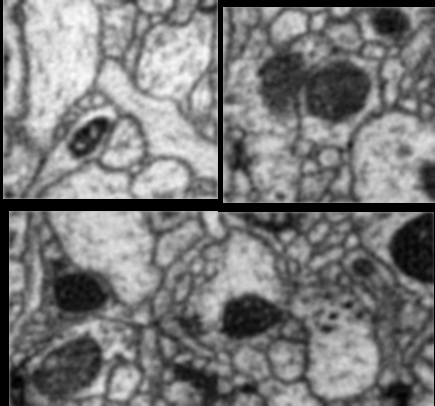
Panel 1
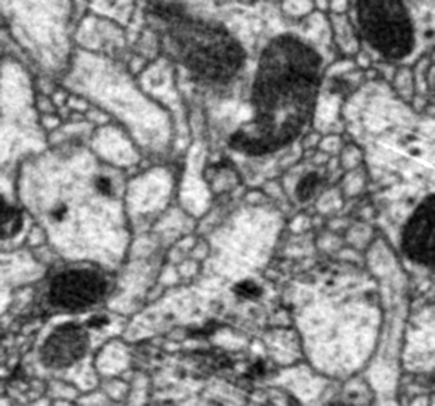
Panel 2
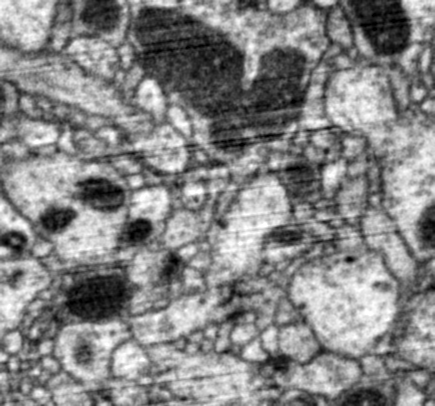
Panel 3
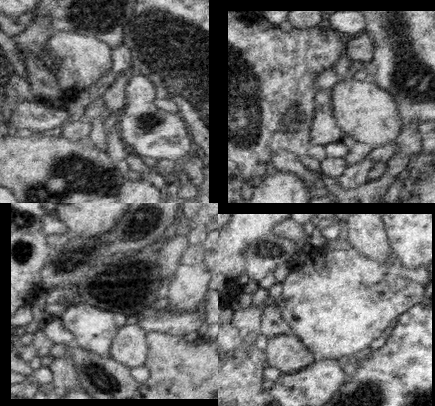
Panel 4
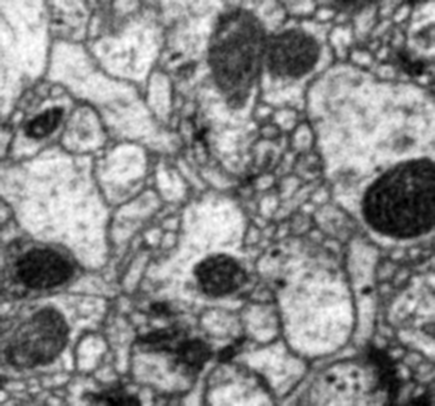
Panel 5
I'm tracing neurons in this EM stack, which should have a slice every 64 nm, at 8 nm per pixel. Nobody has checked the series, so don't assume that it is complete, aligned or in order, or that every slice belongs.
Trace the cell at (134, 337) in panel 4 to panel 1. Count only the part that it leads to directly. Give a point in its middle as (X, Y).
(125, 379)

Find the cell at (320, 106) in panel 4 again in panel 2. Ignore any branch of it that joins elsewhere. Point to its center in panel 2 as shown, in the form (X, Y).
(340, 80)

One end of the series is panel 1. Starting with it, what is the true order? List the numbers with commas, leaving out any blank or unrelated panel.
1, 5, 2, 3, 4

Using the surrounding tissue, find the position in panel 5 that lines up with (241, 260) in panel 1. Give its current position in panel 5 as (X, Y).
(212, 225)

